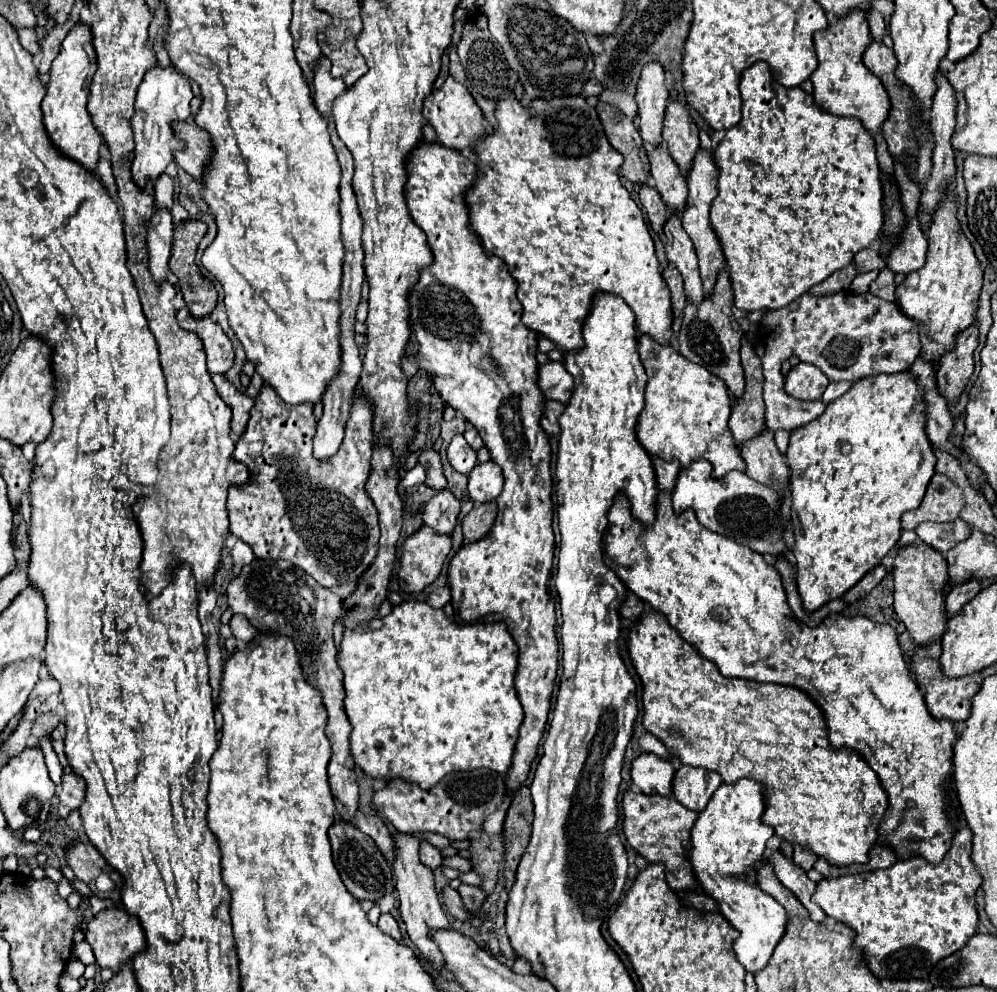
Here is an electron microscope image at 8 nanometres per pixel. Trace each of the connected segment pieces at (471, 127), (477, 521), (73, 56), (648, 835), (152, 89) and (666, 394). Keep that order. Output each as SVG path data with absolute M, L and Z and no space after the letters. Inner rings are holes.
M452 76L446 78L446 82L442 84L440 90L434 90L426 100L424 100L424 108L422 108L424 118L434 126L436 134L438 134L438 142L448 146L448 148L456 148L462 150L466 146L474 146L474 142L478 142L486 130L484 130L484 116L478 108L478 104L472 100L472 94L466 90L464 84L456 82Z
M486 502L476 506L462 518L464 538L468 542L478 542L490 532L494 520L496 520L496 502Z
M76 24L66 40L62 42L62 50L58 58L52 62L50 68L50 82L46 86L46 96L42 100L42 116L44 116L44 128L50 136L52 144L58 152L72 158L80 166L84 166L88 172L96 174L98 166L98 148L102 142L102 136L96 132L90 114L88 114L88 96L90 96L90 82L96 72L96 52L92 48L92 34L90 28L84 24Z
M626 792L622 796L622 832L628 840L628 844L640 854L646 862L662 862L666 866L666 882L674 892L690 892L698 890L698 882L694 878L692 866L686 858L688 842L690 842L690 830L696 822L698 814L684 808L676 798L672 796L660 796L660 794L642 794L642 792Z
M174 66L170 68L152 68L146 72L142 84L138 86L136 94L136 114L132 118L134 128L134 162L132 162L132 180L144 188L148 180L156 180L164 174L166 166L174 160L176 150L184 150L184 140L178 140L174 134L174 122L182 122L190 116L190 100L192 100L190 82L182 72L178 72Z
M644 334L638 336L638 354L648 382L644 410L636 422L636 438L648 454L664 460L676 458L682 468L688 468L692 460L696 460L696 450L702 450L698 456L712 464L714 478L722 478L730 470L744 470L744 460L728 428L732 398L728 398L724 380L712 376L704 366L692 364L672 346L658 344ZM650 352L654 354L650 356Z

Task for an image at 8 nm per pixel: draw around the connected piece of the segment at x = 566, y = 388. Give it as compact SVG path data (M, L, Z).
M546 362L540 366L538 384L546 398L566 404L574 388L574 378L566 372L566 368L562 368L560 362Z

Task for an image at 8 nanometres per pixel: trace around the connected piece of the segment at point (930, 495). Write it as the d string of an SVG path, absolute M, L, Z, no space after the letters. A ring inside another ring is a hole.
M934 474L926 496L922 500L922 504L916 510L904 512L902 516L902 528L914 530L918 526L918 522L952 522L958 518L958 512L962 510L964 500L962 500L962 492L958 486L954 486L954 482L942 474Z

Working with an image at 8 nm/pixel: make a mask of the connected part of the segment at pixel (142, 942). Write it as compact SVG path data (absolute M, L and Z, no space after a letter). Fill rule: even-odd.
M114 908L100 910L90 922L86 922L86 942L92 946L96 964L100 968L110 968L112 972L118 972L124 960L132 958L136 952L142 952L146 948L146 936L140 926L140 920L136 916L126 914L124 910Z

